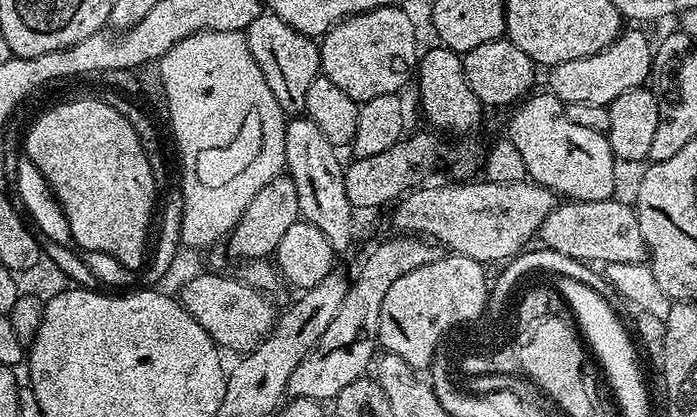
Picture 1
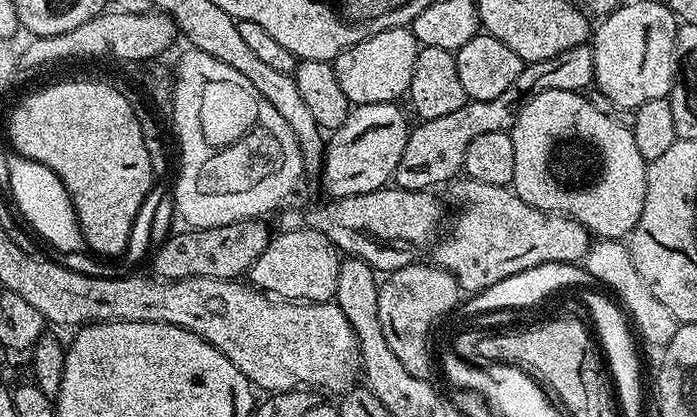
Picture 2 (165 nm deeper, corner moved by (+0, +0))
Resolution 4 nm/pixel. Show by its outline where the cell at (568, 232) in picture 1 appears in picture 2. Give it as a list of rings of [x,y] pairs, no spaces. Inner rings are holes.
[[[460,178],[451,185],[451,188],[452,196],[460,207],[460,213],[452,224],[452,233],[448,237],[445,235],[437,239],[430,256],[437,268],[445,268],[447,272],[451,272],[465,293],[481,292],[494,286],[494,282],[502,282],[502,278],[510,278],[510,274],[518,274],[534,266],[550,262],[575,264],[583,261],[584,255],[588,252],[590,234],[581,224],[574,222],[569,216],[543,212],[522,202],[522,198],[517,196],[511,187],[486,186],[486,182]]]

